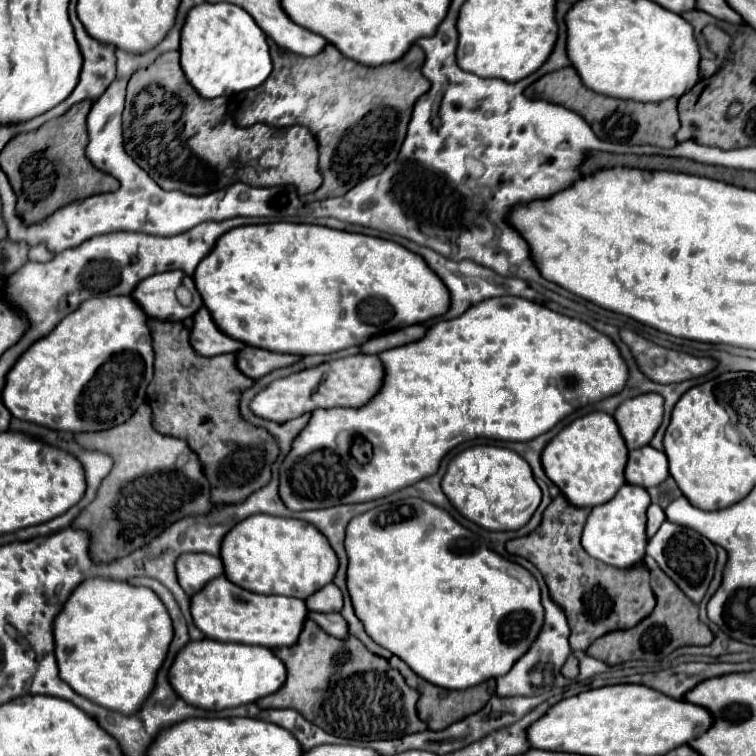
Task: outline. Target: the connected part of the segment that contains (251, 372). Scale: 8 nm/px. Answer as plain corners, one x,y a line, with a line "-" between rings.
246,346
236,354
236,368
240,372
244,372
244,376
248,376
248,378
260,378
260,376
264,376
264,374
268,374
268,372
272,372
276,368
292,364
298,358
300,356
276,354
276,352

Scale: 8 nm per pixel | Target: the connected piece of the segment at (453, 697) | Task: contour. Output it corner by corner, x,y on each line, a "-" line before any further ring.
410,668
400,670
400,674
412,688
420,692
418,716
422,722
428,724
430,730
444,730
446,726
478,712
490,700
486,684
470,690
444,690
440,686
428,684

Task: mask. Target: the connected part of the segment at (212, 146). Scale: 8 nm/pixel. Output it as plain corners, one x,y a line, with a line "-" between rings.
178,52
162,54
150,68
138,70
126,92
126,110
124,110
124,148
134,158
134,162
144,168
150,178
164,190
178,190
192,196
204,196
222,188
228,188
236,182
280,182
296,186
298,194
310,194
322,184
322,176
316,168
316,138
304,126
292,126
284,130
264,132
264,124
254,124
250,128
240,128
236,120
228,114
226,98
206,100
202,98
192,84
186,80
180,64

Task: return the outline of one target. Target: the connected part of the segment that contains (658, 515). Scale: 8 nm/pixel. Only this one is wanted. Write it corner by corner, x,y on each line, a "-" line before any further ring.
650,504
646,516
648,516
648,530
646,532
648,532
648,536
652,536
660,528
660,524
666,520
666,516
658,504

